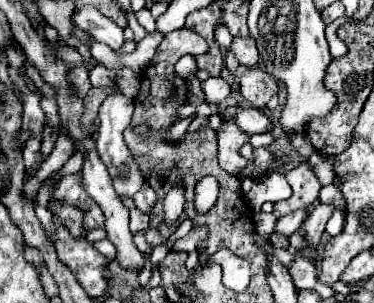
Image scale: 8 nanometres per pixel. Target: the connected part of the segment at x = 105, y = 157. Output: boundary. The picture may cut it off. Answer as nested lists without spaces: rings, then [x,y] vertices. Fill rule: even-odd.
[[[116,93],[116,95],[110,95],[102,107],[100,107],[100,127],[98,127],[98,133],[96,133],[96,149],[98,149],[98,155],[102,159],[102,163],[108,167],[108,173],[112,177],[112,185],[114,185],[114,191],[118,193],[118,197],[134,197],[142,185],[144,185],[144,175],[138,167],[138,163],[134,161],[130,149],[126,147],[124,139],[122,139],[122,131],[128,127],[130,119],[132,119],[132,113],[134,113],[134,101],[124,97],[122,93]]]

